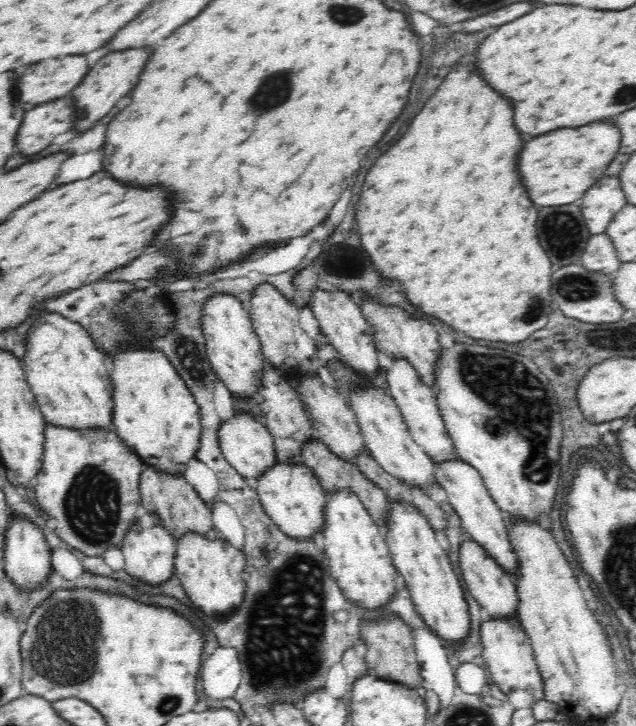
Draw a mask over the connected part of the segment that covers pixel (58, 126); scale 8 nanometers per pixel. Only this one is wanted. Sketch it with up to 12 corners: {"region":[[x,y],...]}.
{"region":[[73,93],[24,115],[16,149],[33,154],[74,130]]}

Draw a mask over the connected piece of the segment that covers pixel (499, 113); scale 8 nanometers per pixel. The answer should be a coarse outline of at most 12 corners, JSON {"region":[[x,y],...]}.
{"region":[[450,68],[372,166],[363,248],[522,342],[555,306],[514,102]]}

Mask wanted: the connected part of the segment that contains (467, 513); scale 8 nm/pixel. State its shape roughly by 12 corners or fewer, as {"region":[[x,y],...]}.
{"region":[[455,454],[433,460],[463,530],[514,573],[504,512],[481,472]]}

